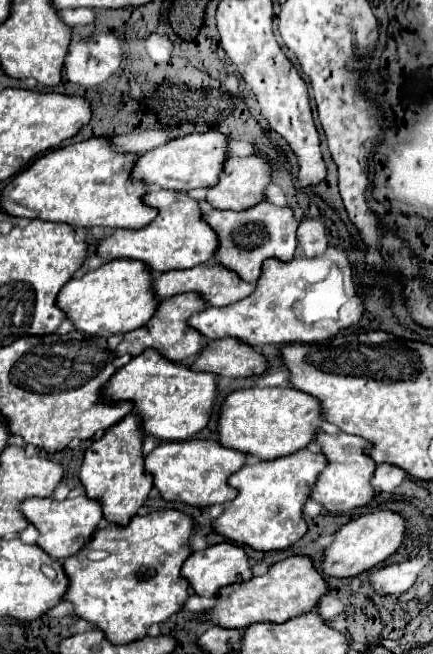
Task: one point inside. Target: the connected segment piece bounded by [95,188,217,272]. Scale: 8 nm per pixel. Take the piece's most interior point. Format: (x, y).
(177, 239)

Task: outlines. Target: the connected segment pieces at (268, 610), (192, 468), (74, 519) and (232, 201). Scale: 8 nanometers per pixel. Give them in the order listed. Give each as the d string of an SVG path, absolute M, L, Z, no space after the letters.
M289 556L273 564L263 576L251 578L223 588L217 596L217 604L203 612L201 620L219 628L247 628L257 622L275 622L281 624L293 616L311 612L319 598L327 592L327 582L323 574L313 566L307 556Z
M181 440L161 442L149 456L145 456L145 472L151 474L153 486L167 502L181 502L195 508L215 506L231 500L235 490L229 488L227 478L243 468L247 456L221 446L215 440Z
M87 496L67 498L63 502L57 502L53 498L27 498L21 502L19 508L27 518L27 522L31 522L39 530L39 538L35 544L55 560L65 560L71 554L79 552L91 540L93 530L103 520L99 502L89 500Z
M259 156L229 158L223 164L219 184L207 188L205 202L217 210L245 210L263 200L263 188L271 180L271 166Z

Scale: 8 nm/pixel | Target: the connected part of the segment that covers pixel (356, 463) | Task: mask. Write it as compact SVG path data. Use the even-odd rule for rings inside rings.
M323 430L315 432L313 442L319 444L319 452L325 456L327 468L317 476L317 480L311 488L309 500L323 504L323 508L331 514L349 512L353 508L361 508L361 506L369 504L373 500L371 478L373 478L373 472L375 472L375 462L369 456L363 454L363 448L367 448L369 444L363 438L359 440L359 436L349 436L349 434L331 436Z

